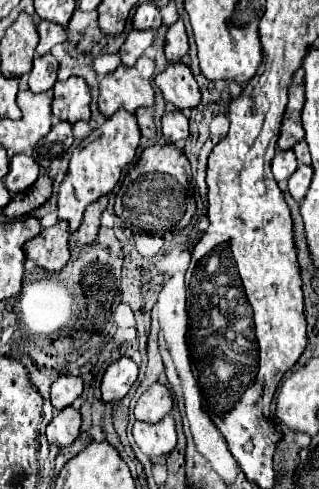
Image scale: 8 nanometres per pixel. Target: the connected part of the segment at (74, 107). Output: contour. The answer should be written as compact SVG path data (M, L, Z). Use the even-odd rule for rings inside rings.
M71 76L65 82L57 82L53 88L53 114L59 120L75 124L77 120L89 122L91 118L91 92L83 78Z

